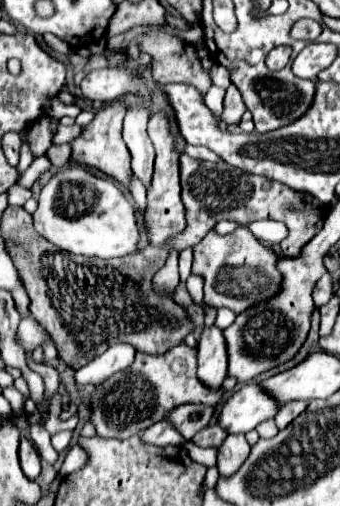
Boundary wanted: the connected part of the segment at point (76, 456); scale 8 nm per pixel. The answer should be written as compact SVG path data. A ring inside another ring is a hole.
M71 447L59 473L61 473L61 475L67 475L67 473L71 473L75 467L81 467L81 465L85 463L85 457L87 457L87 455L81 453L81 447Z

